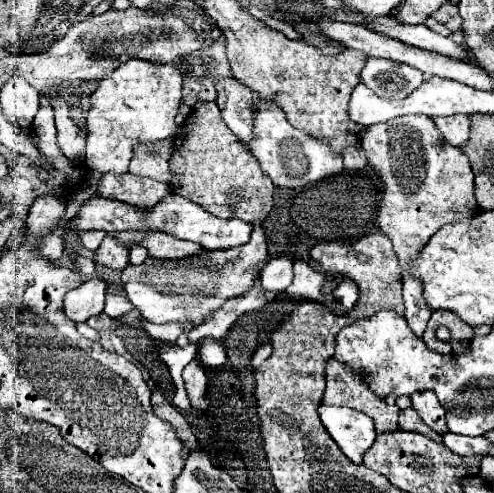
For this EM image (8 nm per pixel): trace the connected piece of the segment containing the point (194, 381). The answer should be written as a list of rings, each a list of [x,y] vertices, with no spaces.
[[[194,359],[190,365],[184,367],[184,385],[188,391],[188,397],[206,397],[206,375],[202,371],[202,365],[198,359]]]

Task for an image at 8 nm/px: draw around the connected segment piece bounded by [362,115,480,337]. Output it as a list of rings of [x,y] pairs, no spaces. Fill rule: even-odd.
[[[406,115],[406,117],[396,117],[386,123],[378,123],[368,127],[364,139],[362,139],[362,149],[366,153],[368,165],[374,167],[374,171],[380,175],[382,181],[382,203],[378,211],[378,229],[388,235],[388,239],[394,245],[394,251],[400,261],[402,269],[402,281],[404,281],[404,305],[406,305],[406,321],[410,329],[422,337],[426,323],[430,319],[428,303],[424,303],[424,287],[420,287],[420,279],[412,275],[412,259],[426,247],[428,239],[440,231],[440,227],[450,225],[450,223],[462,223],[478,215],[478,203],[474,195],[474,173],[468,163],[468,157],[454,145],[450,145],[438,131],[438,127],[432,123],[432,117],[426,115]]]

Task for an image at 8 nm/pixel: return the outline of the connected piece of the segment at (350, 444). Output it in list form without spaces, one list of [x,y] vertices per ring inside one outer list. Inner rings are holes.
[[[320,405],[318,415],[330,437],[342,449],[342,453],[352,463],[362,463],[364,453],[368,451],[368,447],[372,447],[376,439],[372,419],[356,409],[328,405]]]

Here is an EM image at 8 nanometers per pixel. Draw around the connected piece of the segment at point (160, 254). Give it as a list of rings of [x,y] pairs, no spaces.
[[[116,233],[116,237],[126,247],[130,247],[132,243],[144,245],[150,251],[150,257],[156,257],[156,259],[182,259],[182,257],[196,255],[200,251],[200,247],[196,243],[174,239],[174,237],[168,237],[168,235],[162,235],[162,233],[154,233],[154,235]]]

